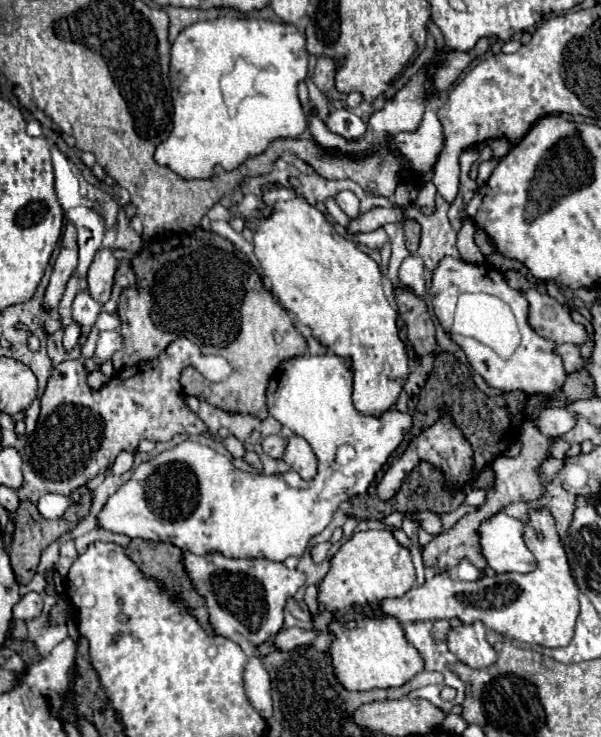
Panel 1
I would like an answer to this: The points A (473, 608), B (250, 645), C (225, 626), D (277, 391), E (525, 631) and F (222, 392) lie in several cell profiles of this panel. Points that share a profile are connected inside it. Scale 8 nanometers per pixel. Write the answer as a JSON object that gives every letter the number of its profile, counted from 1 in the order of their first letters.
{"A":1,"B":2,"C":2,"D":3,"E":1,"F":4}

